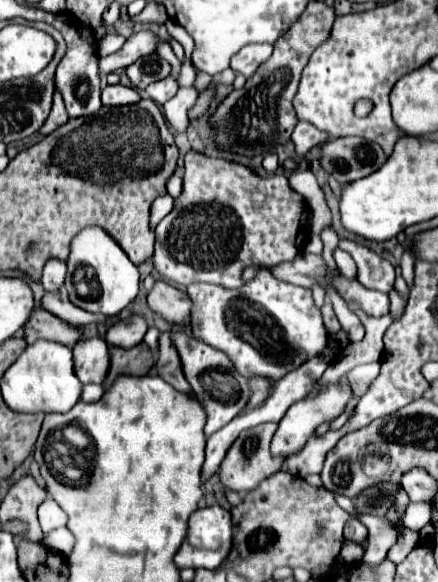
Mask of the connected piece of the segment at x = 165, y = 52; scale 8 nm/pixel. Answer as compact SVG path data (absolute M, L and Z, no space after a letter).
M164 41L164 43L160 43L160 47L158 47L158 55L160 57L164 57L170 65L172 65L172 77L174 79L178 79L178 75L180 75L180 61L178 61L178 57L174 55L174 51L172 51L172 47Z

